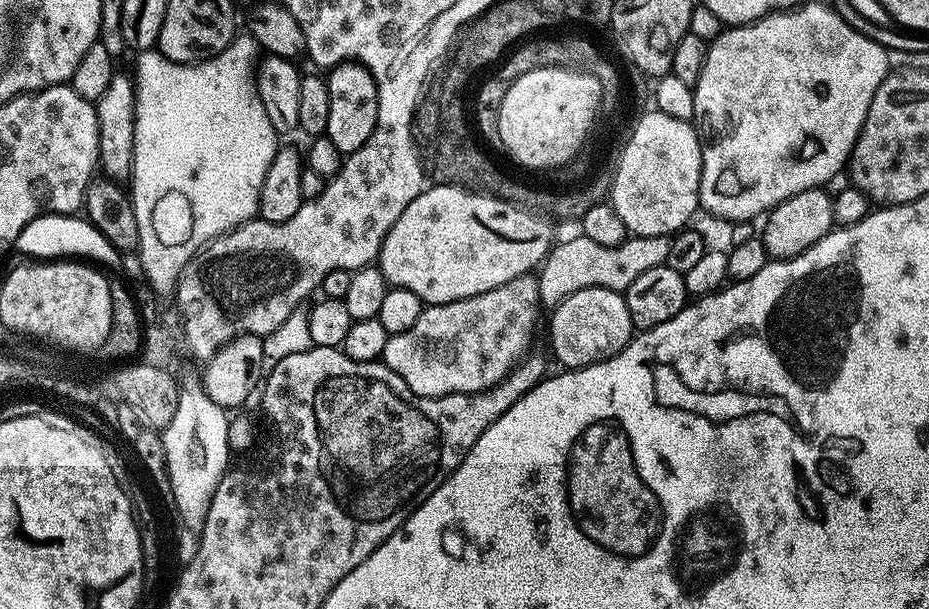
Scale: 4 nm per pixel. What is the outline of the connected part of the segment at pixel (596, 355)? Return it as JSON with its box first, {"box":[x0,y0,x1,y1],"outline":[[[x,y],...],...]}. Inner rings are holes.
{"box":[552,287,634,369],"outline":[[[590,287],[586,290],[571,292],[556,306],[556,313],[552,316],[552,352],[564,363],[565,369],[585,368],[591,364],[597,364],[600,360],[609,360],[611,356],[617,356],[634,335],[630,310],[626,310],[623,295],[612,292],[609,288]]]}

